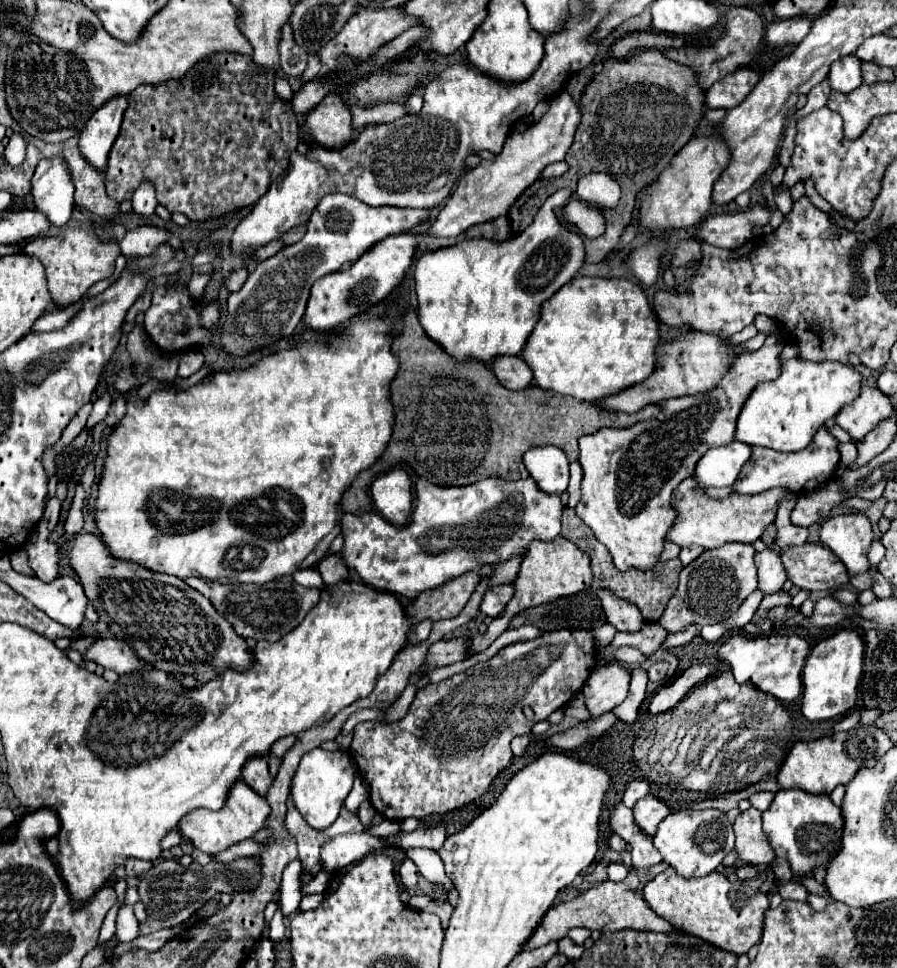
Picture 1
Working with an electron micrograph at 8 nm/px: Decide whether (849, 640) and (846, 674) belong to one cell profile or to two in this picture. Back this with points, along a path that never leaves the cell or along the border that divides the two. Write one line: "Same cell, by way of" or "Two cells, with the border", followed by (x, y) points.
Same cell, by way of (856, 648), (849, 673)

